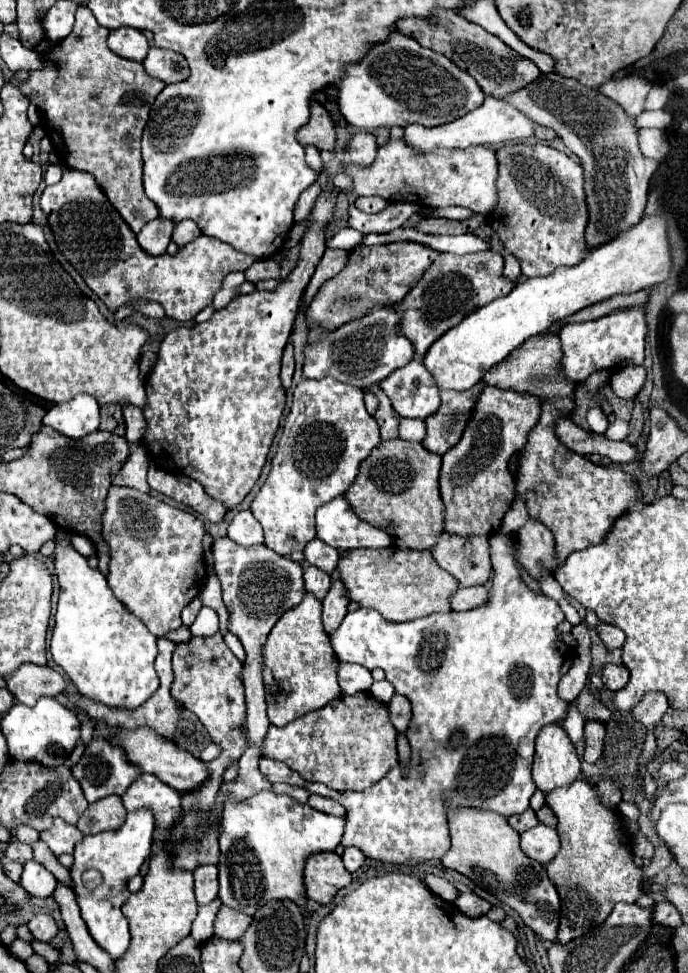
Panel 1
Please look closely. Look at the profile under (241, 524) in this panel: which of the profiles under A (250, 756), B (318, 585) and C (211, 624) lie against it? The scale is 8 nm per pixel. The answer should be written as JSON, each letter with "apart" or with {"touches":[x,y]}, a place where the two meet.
{"A":{"touches":[243,545]},"B":"apart","C":"apart"}

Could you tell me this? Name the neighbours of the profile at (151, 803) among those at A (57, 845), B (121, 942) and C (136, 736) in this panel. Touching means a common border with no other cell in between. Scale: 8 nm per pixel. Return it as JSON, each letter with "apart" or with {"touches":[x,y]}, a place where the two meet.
{"A":"apart","B":{"touches":[153,818]},"C":{"touches":[162,781]}}

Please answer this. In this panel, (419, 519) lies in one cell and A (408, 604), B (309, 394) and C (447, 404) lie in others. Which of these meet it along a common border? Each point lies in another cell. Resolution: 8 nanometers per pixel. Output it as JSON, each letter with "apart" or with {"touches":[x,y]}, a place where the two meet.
{"A":{"touches":[418,549]},"B":{"touches":[360,467]},"C":{"touches":[430,451]}}

